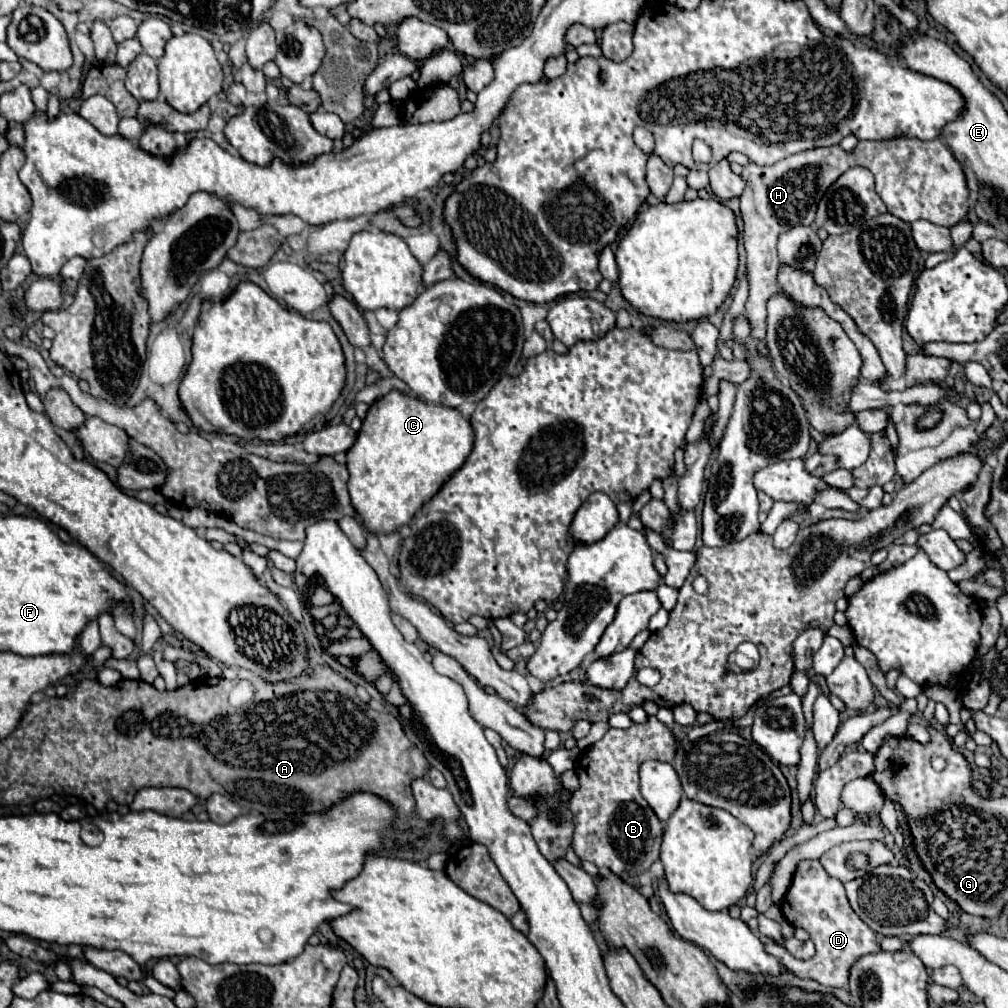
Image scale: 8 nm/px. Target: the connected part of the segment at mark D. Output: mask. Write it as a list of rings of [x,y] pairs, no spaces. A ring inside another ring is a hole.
[[[799,861],[797,869],[793,873],[793,883],[791,885],[815,885],[819,889],[817,891],[819,897],[811,897],[809,891],[807,891],[807,895],[803,895],[803,897],[787,897],[785,901],[781,901],[781,909],[783,909],[785,919],[793,927],[801,927],[801,929],[805,929],[809,933],[811,941],[815,943],[817,953],[815,953],[815,957],[811,957],[807,961],[797,961],[793,957],[791,959],[789,957],[779,957],[779,961],[781,961],[781,965],[785,965],[786,971],[774,978],[767,976],[766,982],[772,983],[778,988],[794,986],[801,987],[806,991],[829,993],[849,1005],[849,981],[848,989],[833,987],[847,987],[851,965],[859,957],[863,957],[867,953],[875,953],[879,949],[877,937],[859,919],[859,915],[851,909],[851,905],[849,905],[849,901],[845,897],[843,883],[837,881],[835,877],[829,877],[829,873],[825,873],[825,869],[823,869],[823,865],[819,861]]]

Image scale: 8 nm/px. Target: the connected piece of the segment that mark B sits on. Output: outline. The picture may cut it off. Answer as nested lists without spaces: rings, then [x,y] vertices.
[[[649,715],[645,723],[633,723],[629,729],[609,729],[577,761],[579,789],[571,795],[573,809],[573,849],[577,857],[609,869],[623,879],[647,871],[659,857],[663,823],[639,793],[639,767],[643,761],[673,761],[681,741],[675,733]]]

